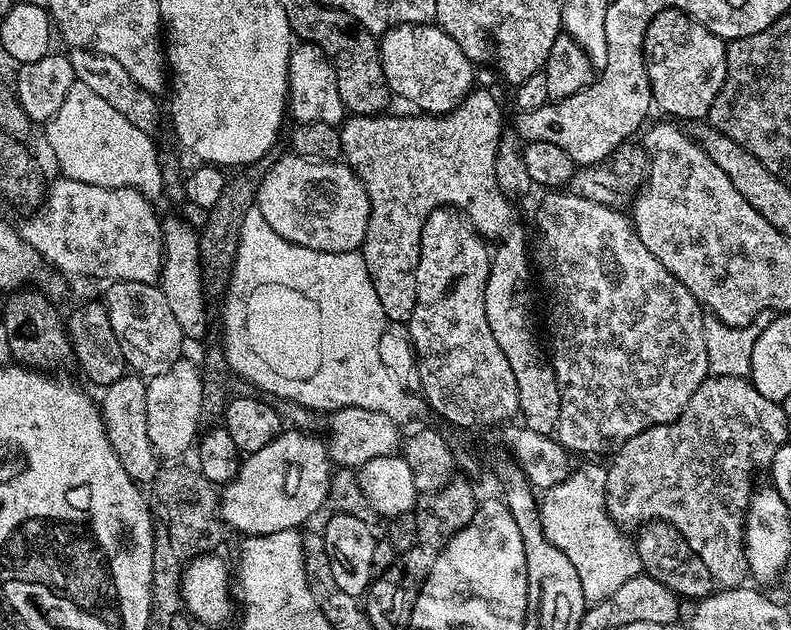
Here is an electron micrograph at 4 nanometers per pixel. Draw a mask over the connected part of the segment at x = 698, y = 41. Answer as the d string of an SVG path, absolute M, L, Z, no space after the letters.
M677 8L659 12L650 22L644 39L644 61L646 74L650 78L653 105L668 115L665 117L680 122L704 120L714 98L718 98L718 90L722 90L727 53L722 37L706 30L706 26L685 12Z

